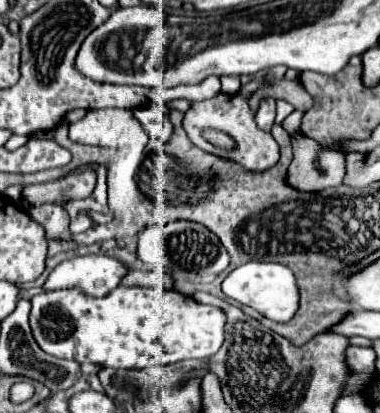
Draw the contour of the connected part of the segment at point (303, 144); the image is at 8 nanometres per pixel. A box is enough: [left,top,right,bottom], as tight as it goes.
[286,134,344,192]

